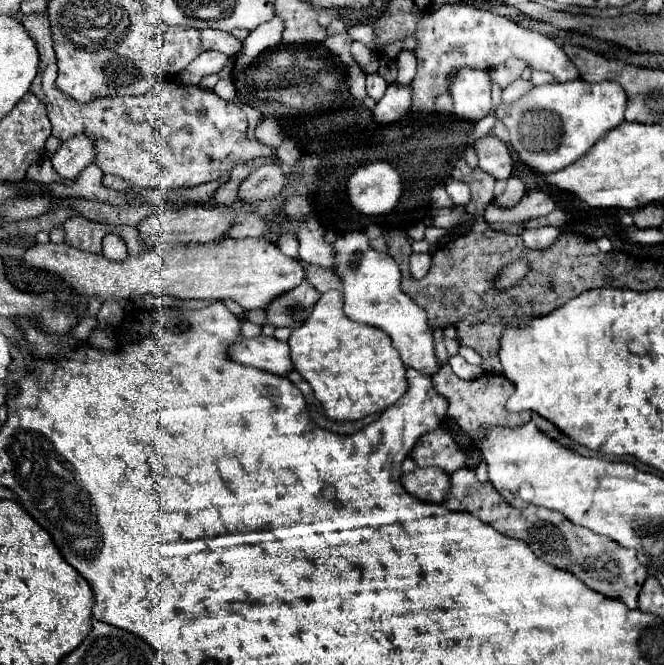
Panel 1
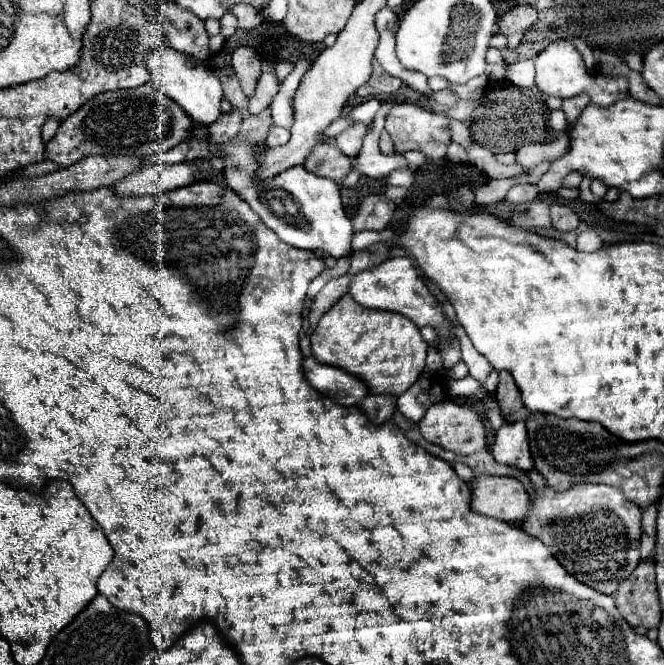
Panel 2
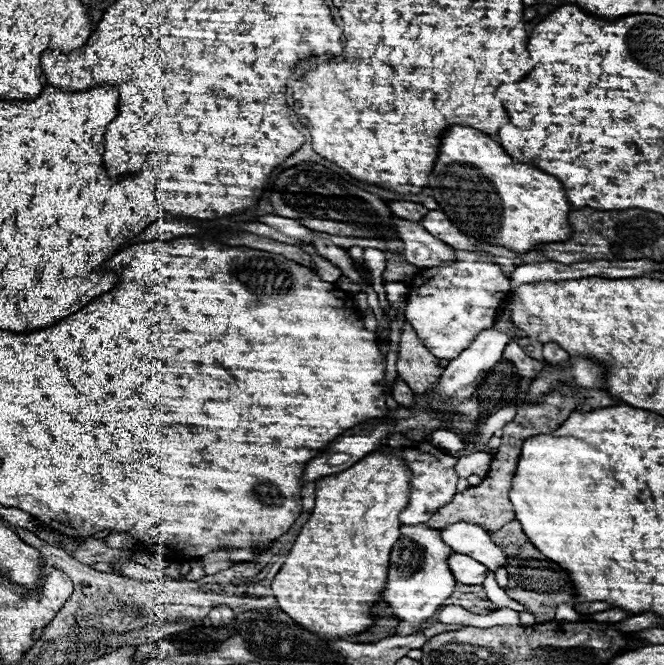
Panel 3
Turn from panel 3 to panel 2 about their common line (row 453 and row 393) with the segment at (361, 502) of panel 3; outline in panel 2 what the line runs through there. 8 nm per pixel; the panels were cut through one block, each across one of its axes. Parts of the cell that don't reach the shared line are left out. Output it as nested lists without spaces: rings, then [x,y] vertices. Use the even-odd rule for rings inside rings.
[[[342,296],[320,320],[316,332],[310,336],[312,354],[318,362],[338,366],[348,374],[366,382],[372,394],[404,394],[420,376],[426,364],[428,344],[410,318],[388,312],[364,308],[354,298]]]

